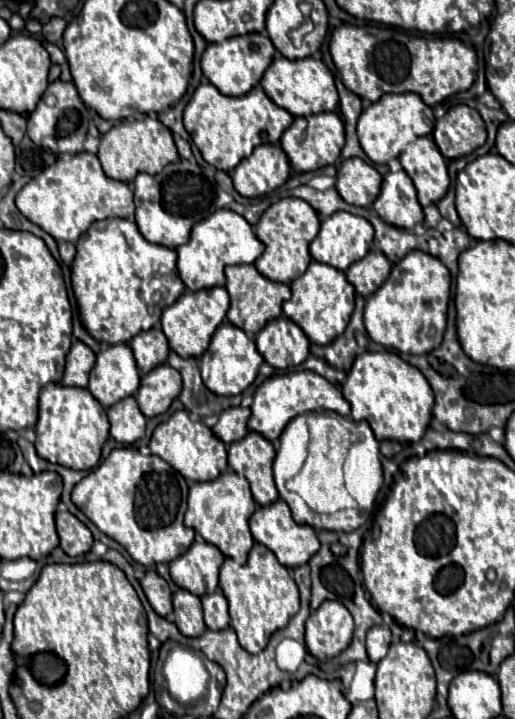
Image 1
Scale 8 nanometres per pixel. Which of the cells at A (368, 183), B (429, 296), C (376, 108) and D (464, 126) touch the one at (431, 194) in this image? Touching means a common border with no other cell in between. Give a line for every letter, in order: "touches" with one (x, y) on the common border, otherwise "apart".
A: apart
B: apart
C: touches (412, 142)
D: touches (438, 148)

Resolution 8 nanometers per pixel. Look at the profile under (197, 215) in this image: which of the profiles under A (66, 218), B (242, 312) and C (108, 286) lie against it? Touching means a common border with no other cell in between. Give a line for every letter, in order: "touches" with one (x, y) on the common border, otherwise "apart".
A: touches (133, 201)
B: apart
C: touches (148, 240)

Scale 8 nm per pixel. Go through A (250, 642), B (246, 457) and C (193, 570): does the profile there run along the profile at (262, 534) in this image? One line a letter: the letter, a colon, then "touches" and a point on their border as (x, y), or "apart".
A: touches (273, 554)
B: touches (268, 504)
C: apart

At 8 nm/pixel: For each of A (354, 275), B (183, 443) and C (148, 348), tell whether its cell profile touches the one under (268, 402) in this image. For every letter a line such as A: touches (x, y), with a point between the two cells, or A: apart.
A: apart
B: apart
C: apart

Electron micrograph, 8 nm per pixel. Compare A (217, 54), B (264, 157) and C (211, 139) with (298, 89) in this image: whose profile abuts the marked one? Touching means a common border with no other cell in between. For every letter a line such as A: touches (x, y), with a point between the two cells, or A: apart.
A: touches (266, 68)
B: apart
C: touches (275, 102)

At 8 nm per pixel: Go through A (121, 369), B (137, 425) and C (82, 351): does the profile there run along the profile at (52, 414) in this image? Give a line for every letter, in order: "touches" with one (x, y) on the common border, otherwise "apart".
A: touches (95, 397)
B: touches (107, 420)
C: touches (74, 386)

